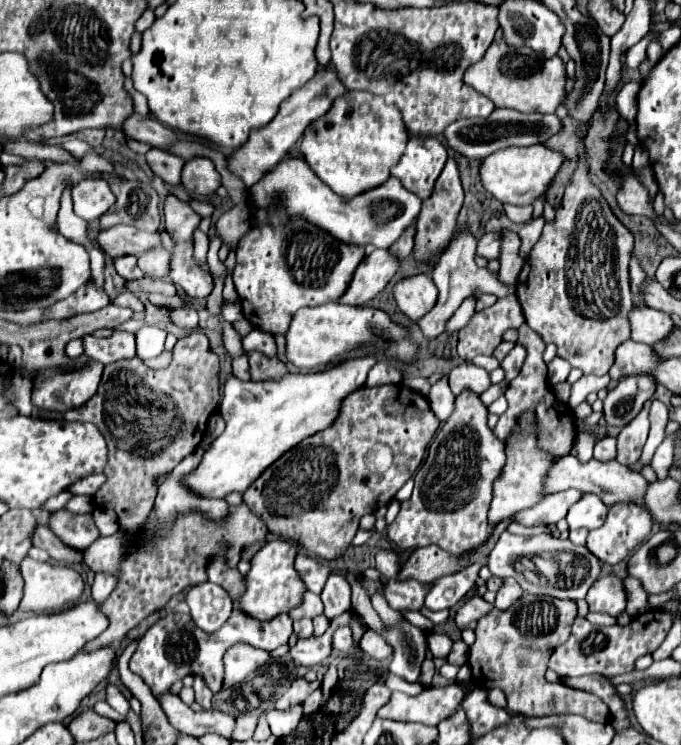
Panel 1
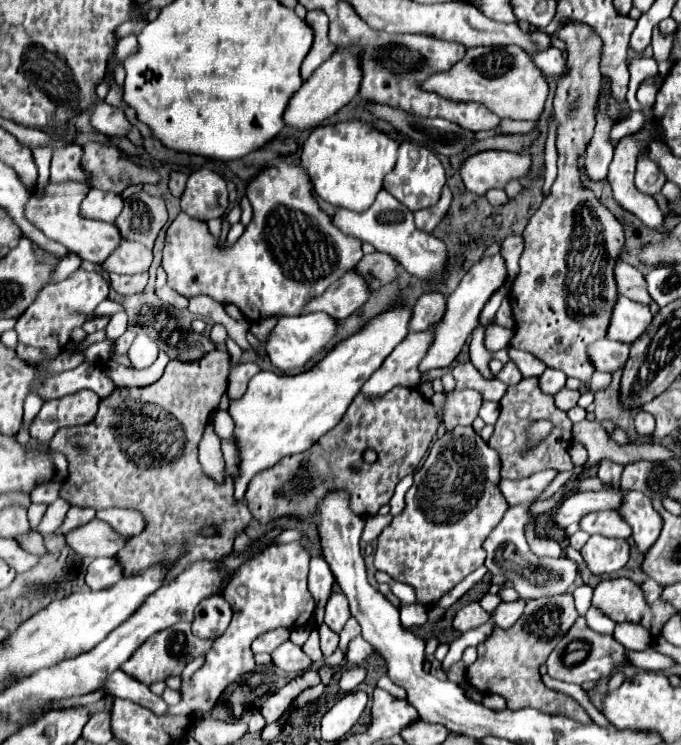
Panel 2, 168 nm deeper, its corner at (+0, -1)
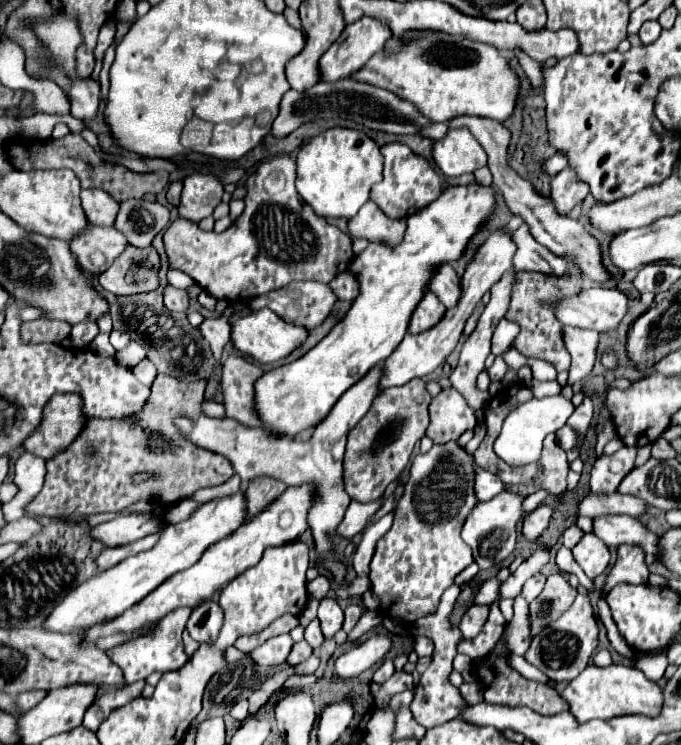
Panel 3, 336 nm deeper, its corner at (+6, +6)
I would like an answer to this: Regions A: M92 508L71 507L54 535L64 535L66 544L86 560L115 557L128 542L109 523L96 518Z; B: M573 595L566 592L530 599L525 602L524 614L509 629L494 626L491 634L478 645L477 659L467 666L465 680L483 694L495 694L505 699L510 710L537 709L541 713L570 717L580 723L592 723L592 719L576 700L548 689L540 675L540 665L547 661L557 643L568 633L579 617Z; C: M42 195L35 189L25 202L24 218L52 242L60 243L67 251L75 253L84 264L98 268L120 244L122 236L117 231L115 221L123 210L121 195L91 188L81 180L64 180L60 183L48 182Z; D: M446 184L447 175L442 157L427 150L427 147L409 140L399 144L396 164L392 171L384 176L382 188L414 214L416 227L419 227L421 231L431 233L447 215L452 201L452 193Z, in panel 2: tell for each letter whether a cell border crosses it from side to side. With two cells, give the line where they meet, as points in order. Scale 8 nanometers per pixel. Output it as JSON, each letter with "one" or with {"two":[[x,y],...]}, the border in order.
{"A":{"two":[[95,518],[76,526],[65,536]]},"B":"one","C":{"two":[[90,187],[81,201],[80,212],[90,218],[114,224]]},"D":{"two":[[445,185],[434,204],[417,210],[414,214]]}}

